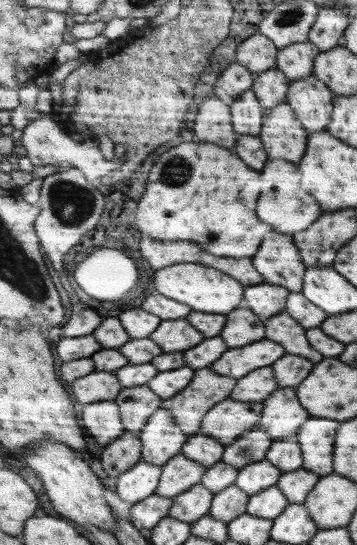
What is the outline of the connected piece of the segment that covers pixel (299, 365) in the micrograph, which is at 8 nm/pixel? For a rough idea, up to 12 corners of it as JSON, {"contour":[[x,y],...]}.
{"contour":[[286,354],[270,365],[279,389],[296,387],[313,372],[310,359]]}

